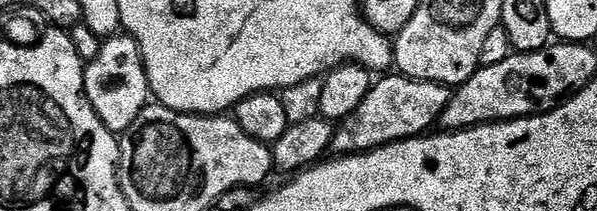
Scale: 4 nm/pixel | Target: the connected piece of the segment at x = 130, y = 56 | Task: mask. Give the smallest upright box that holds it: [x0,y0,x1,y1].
[85,35,152,135]

